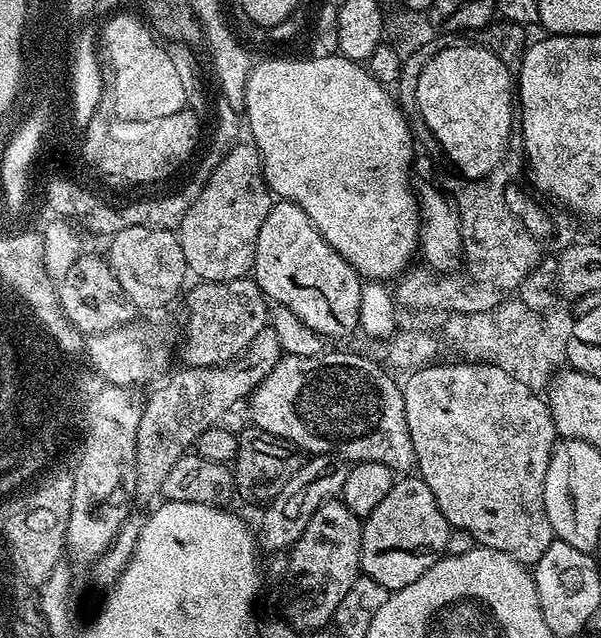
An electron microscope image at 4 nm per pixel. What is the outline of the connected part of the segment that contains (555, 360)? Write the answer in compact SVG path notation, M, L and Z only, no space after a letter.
M510 297L489 311L446 314L441 323L441 337L446 344L455 345L465 356L462 358L499 366L513 379L539 393L550 386L555 371L566 364L569 337L575 326L575 317L567 311L551 325L541 318L524 298Z

